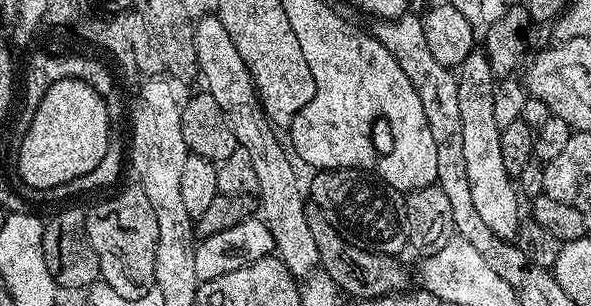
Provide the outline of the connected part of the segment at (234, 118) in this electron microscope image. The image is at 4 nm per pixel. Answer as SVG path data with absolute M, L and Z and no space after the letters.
M217 16L197 18L194 43L198 77L206 84L203 85L205 92L210 93L212 99L216 99L220 111L224 111L224 119L228 119L228 127L232 127L232 135L236 135L238 147L248 151L252 168L256 171L259 184L256 192L256 209L268 231L272 231L274 253L295 278L305 279L319 268L318 252L306 218L308 201L304 193L302 198L302 193L298 190L298 177L294 174L295 162L287 146L283 142L283 146L278 142L279 134L266 118L266 112L262 109L262 102L258 99L248 67L244 59L240 59L240 51L236 51L232 35L224 31L222 22Z

